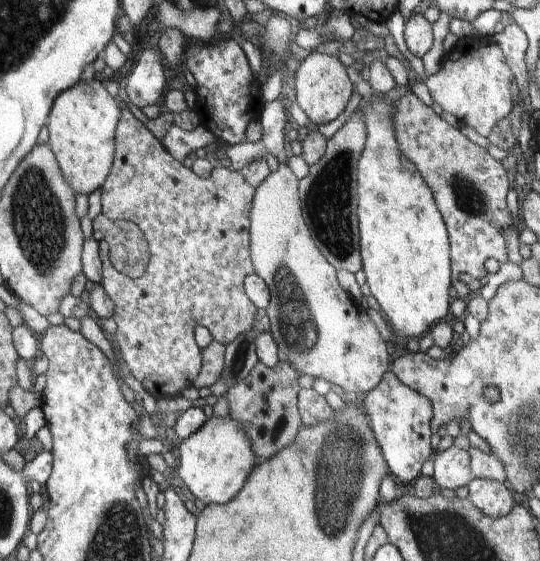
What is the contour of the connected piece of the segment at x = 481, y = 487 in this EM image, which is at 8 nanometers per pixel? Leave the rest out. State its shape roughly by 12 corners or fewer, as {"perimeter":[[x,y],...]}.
{"perimeter":[[472,479],[473,505],[491,519],[517,503],[499,481]]}

